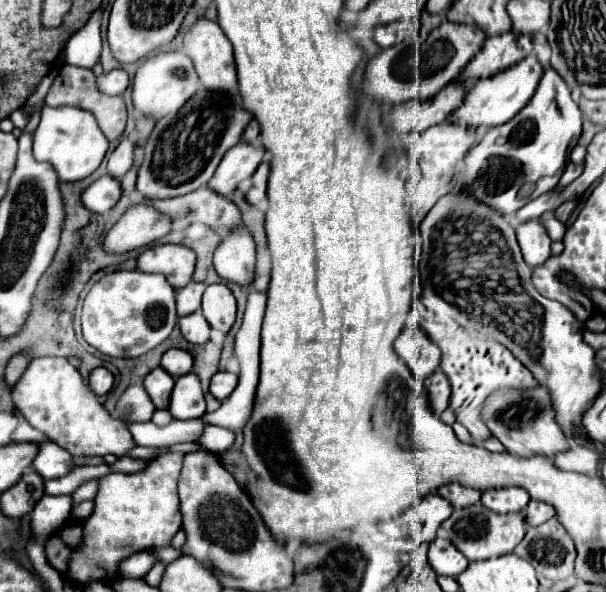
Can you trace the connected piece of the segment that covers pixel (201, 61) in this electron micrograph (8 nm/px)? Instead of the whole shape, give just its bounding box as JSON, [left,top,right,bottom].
[184,17,236,91]

